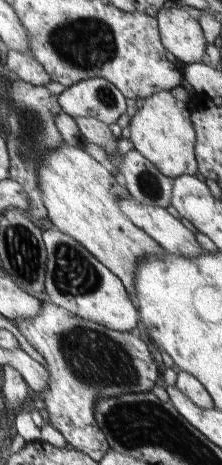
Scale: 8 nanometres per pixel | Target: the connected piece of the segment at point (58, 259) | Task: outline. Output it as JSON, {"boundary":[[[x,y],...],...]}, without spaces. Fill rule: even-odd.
{"boundary":[[[49,229],[42,238],[47,252],[44,290],[49,301],[113,331],[136,332],[140,314],[121,280],[67,233]]]}

